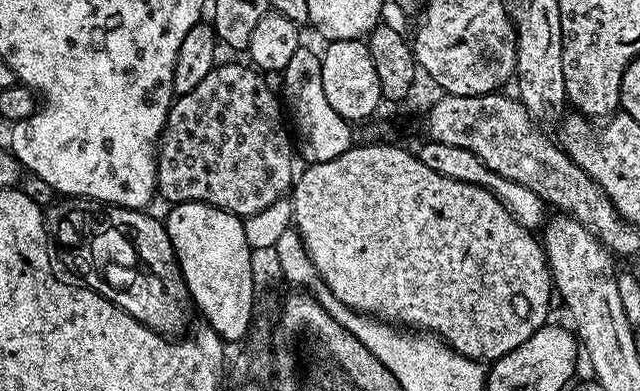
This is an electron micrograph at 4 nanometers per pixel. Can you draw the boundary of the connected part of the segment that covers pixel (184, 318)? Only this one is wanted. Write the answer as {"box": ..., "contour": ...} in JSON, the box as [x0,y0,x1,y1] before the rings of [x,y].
{"box":[99,205,193,336],"contour":[[[112,205],[110,207],[111,210],[111,222],[115,225],[115,238],[119,241],[119,258],[115,258],[109,263],[109,268],[107,268],[107,284],[101,288],[101,292],[99,293],[101,296],[105,296],[105,300],[109,300],[114,304],[114,306],[119,306],[126,312],[129,316],[133,316],[138,322],[141,324],[145,324],[149,327],[153,332],[157,332],[158,334],[162,334],[164,336],[183,336],[183,334],[187,330],[187,321],[190,320],[191,314],[193,315],[192,306],[193,303],[191,301],[191,293],[187,291],[187,285],[185,284],[185,280],[183,279],[183,273],[181,272],[181,268],[179,267],[179,262],[175,258],[175,253],[173,252],[173,248],[171,247],[171,241],[169,240],[169,232],[167,231],[166,225],[162,221],[159,222],[154,218],[153,215],[149,214],[146,209],[140,210],[126,210],[124,206],[116,206]]]}

